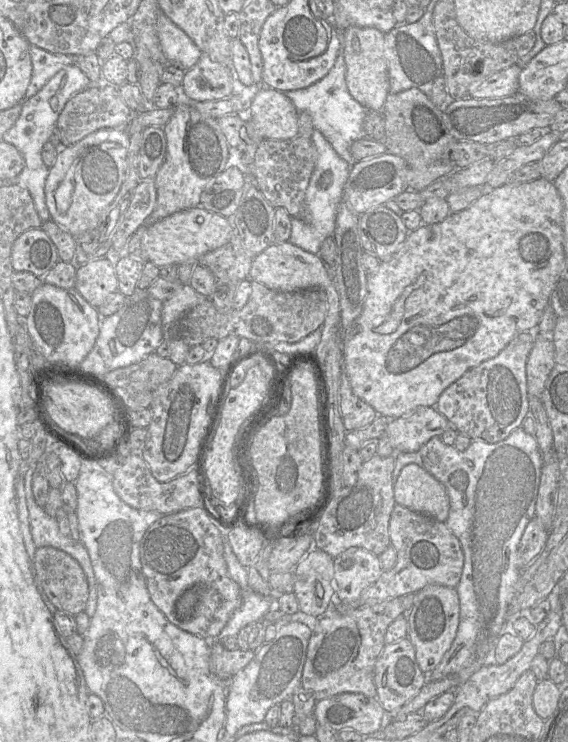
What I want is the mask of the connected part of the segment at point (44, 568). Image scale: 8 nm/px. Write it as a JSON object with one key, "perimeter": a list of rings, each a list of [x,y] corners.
{"perimeter":[[[54,547],[36,548],[34,571],[38,582],[56,609],[74,616],[85,610],[89,594],[87,578],[80,564],[71,555]]]}

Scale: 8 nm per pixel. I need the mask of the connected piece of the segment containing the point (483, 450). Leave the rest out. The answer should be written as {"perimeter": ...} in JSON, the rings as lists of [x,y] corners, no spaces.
{"perimeter":[[[519,427],[512,431],[506,439],[498,443],[489,444],[483,440],[472,440],[471,444],[465,451],[458,451],[454,446],[448,446],[444,444],[439,436],[435,436],[431,438],[425,445],[423,445],[416,452],[395,453],[395,467],[392,473],[393,482],[395,482],[398,479],[401,470],[408,464],[417,464],[418,466],[425,469],[432,476],[434,476],[439,482],[441,482],[445,486],[450,501],[449,515],[445,523],[447,524],[451,532],[459,539],[464,553],[464,565],[462,575],[456,587],[460,602],[460,619],[457,633],[452,642],[451,647],[445,653],[439,665],[434,669],[434,671],[431,674],[428,675],[428,680],[441,680],[443,678],[458,674],[463,669],[469,666],[477,666],[477,669],[480,669],[484,665],[496,665],[497,663],[495,660],[495,647],[499,637],[502,634],[504,634],[503,626],[507,621],[507,612],[509,609],[509,604],[513,597],[515,585],[522,573],[522,569],[520,569],[520,558],[518,548],[525,528],[527,527],[529,522],[536,516],[536,503],[538,498],[538,490],[540,487],[541,480],[541,470],[543,465],[543,456],[538,448],[537,440],[535,436],[527,434],[522,427]]]}

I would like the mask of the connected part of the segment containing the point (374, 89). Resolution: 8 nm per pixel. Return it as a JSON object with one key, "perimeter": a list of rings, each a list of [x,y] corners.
{"perimeter":[[[351,26],[343,31],[346,84],[350,95],[367,110],[381,111],[389,93],[385,34],[375,28]]]}

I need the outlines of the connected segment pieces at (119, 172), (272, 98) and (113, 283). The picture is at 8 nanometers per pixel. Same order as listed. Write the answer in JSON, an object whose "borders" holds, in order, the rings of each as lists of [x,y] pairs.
{"borders":[[[[128,128],[100,129],[59,152],[45,183],[50,219],[73,236],[93,228],[121,189],[129,145]]],[[[260,86],[247,110],[247,119],[261,139],[288,140],[298,135],[299,111],[281,91]]],[[[107,257],[77,266],[74,288],[94,308],[118,291],[115,264]]]]}

